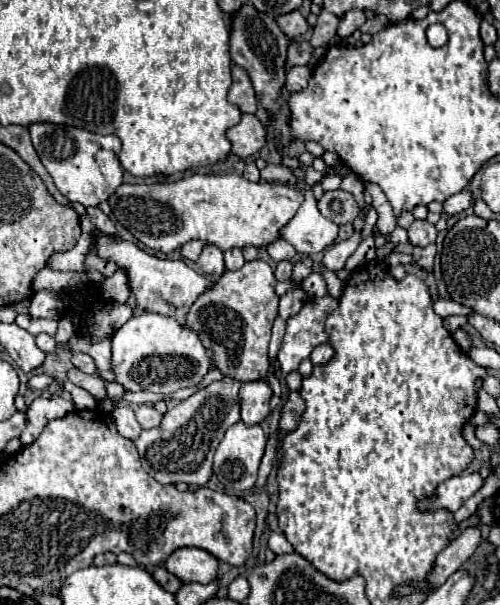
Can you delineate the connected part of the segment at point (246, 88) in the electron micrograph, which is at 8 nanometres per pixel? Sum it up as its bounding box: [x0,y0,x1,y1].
[228,65,256,113]

